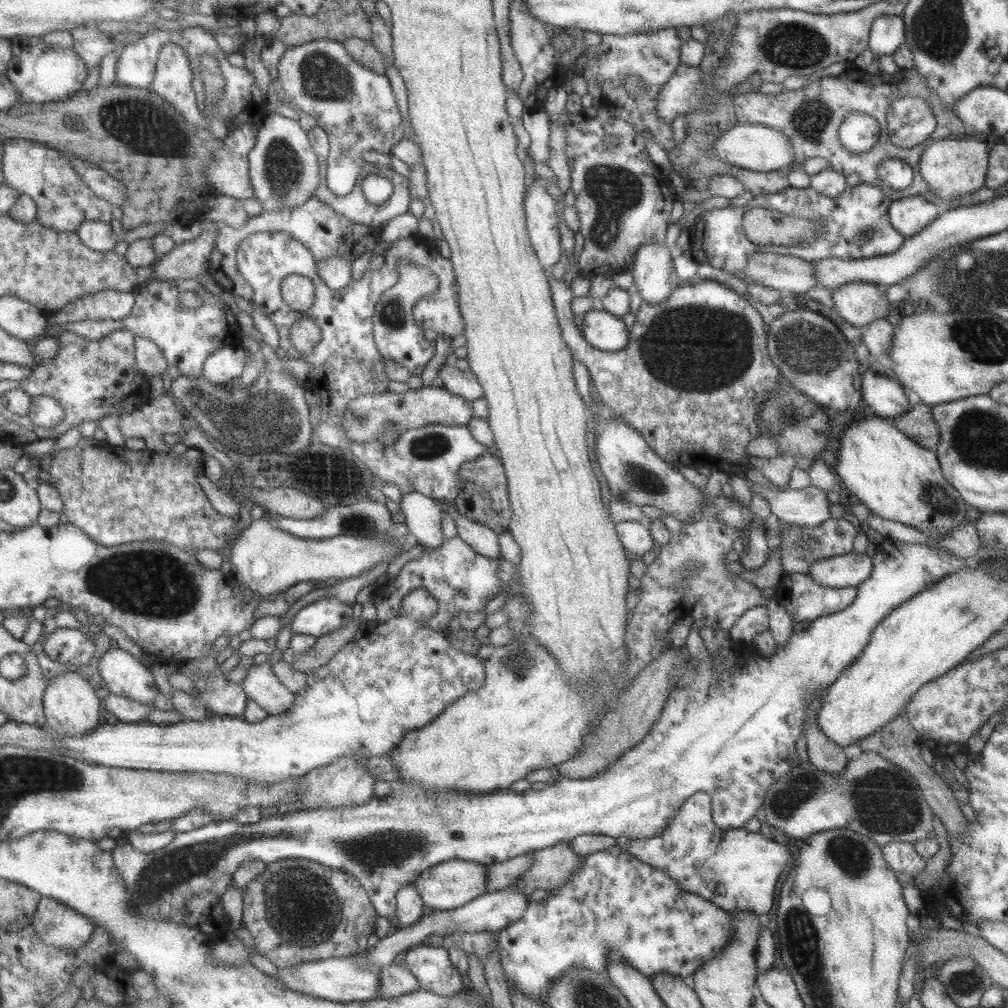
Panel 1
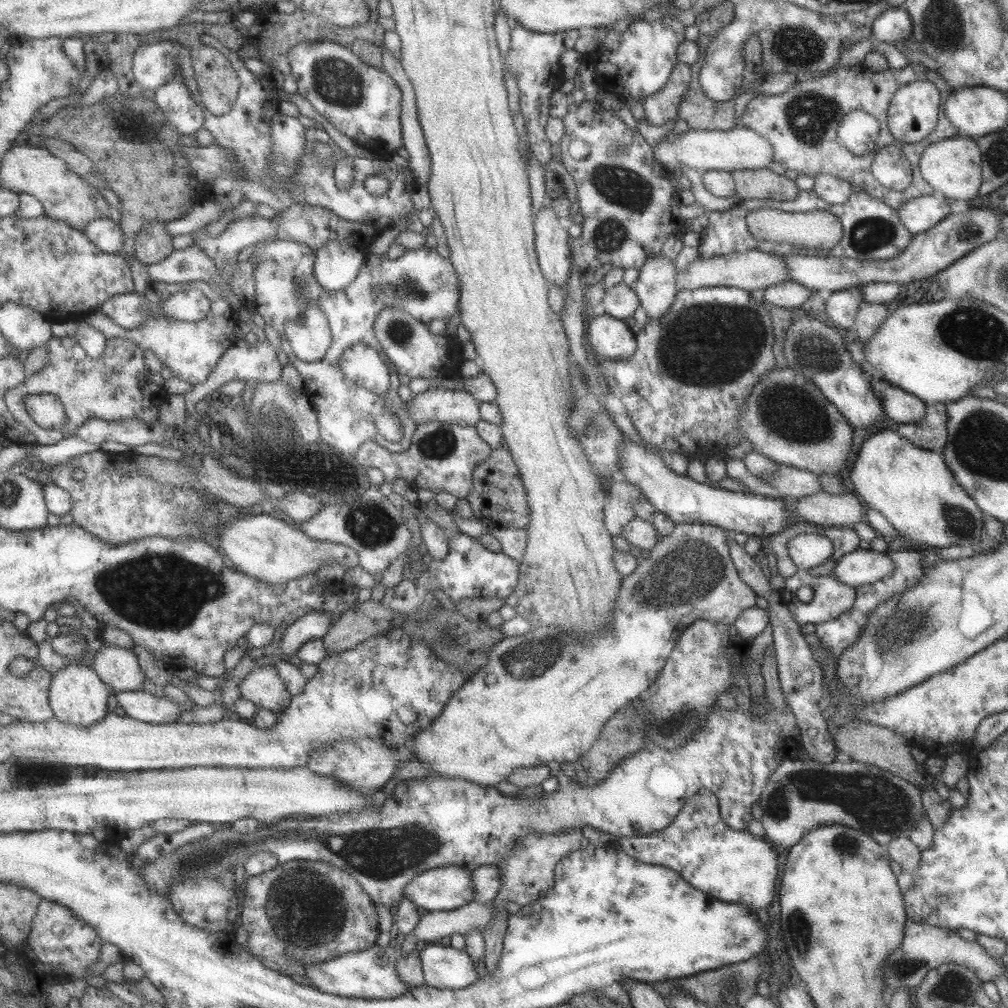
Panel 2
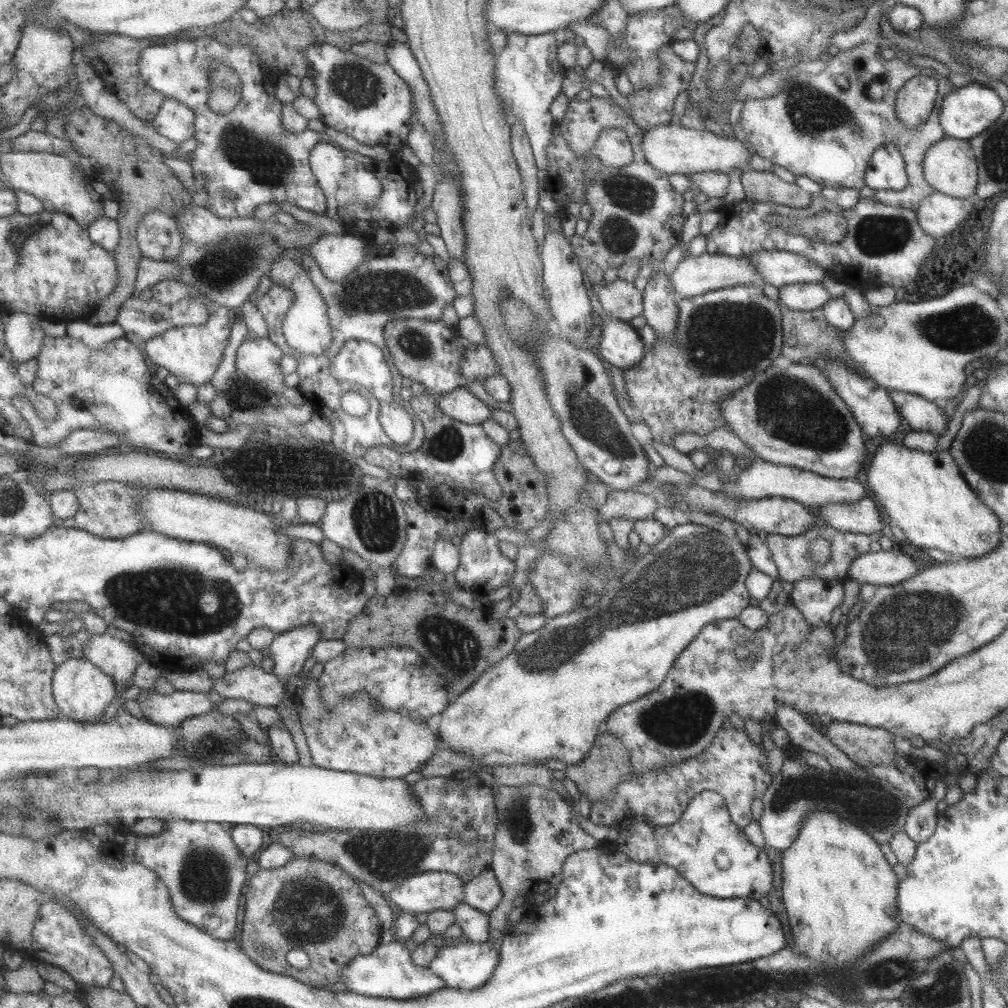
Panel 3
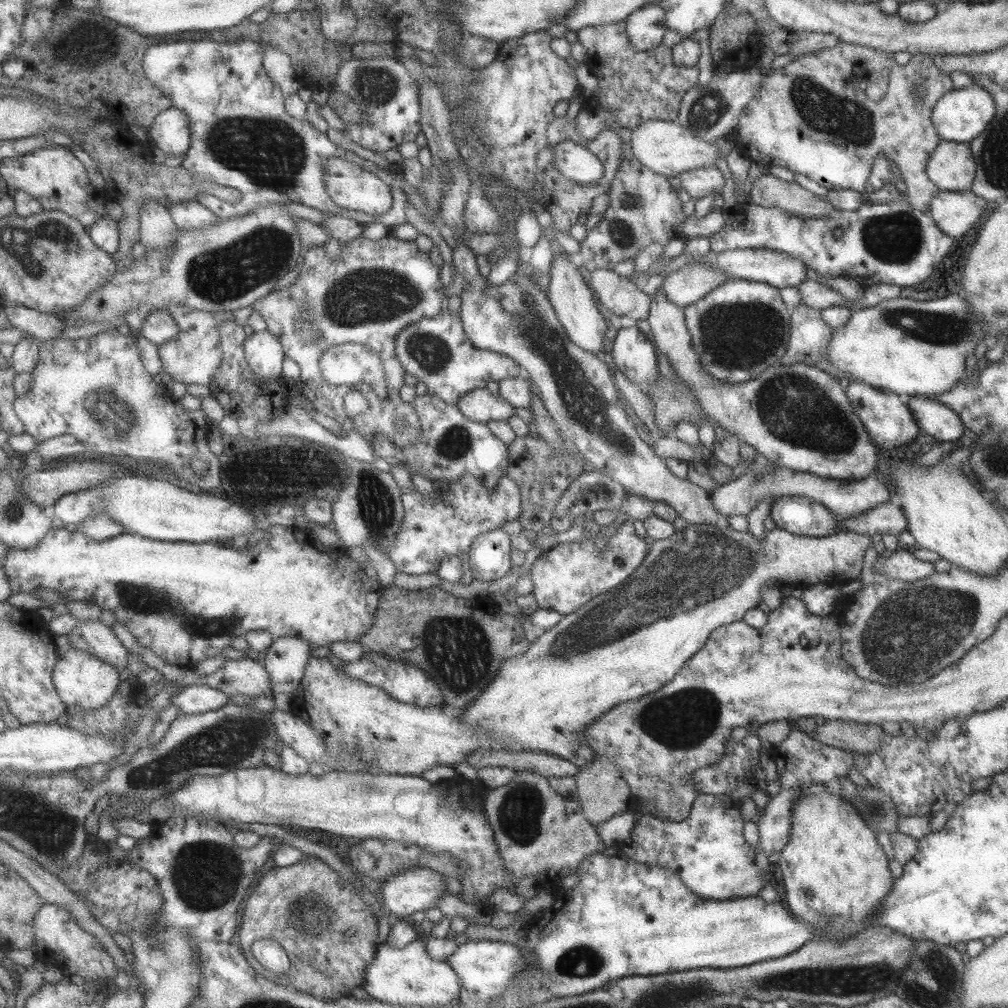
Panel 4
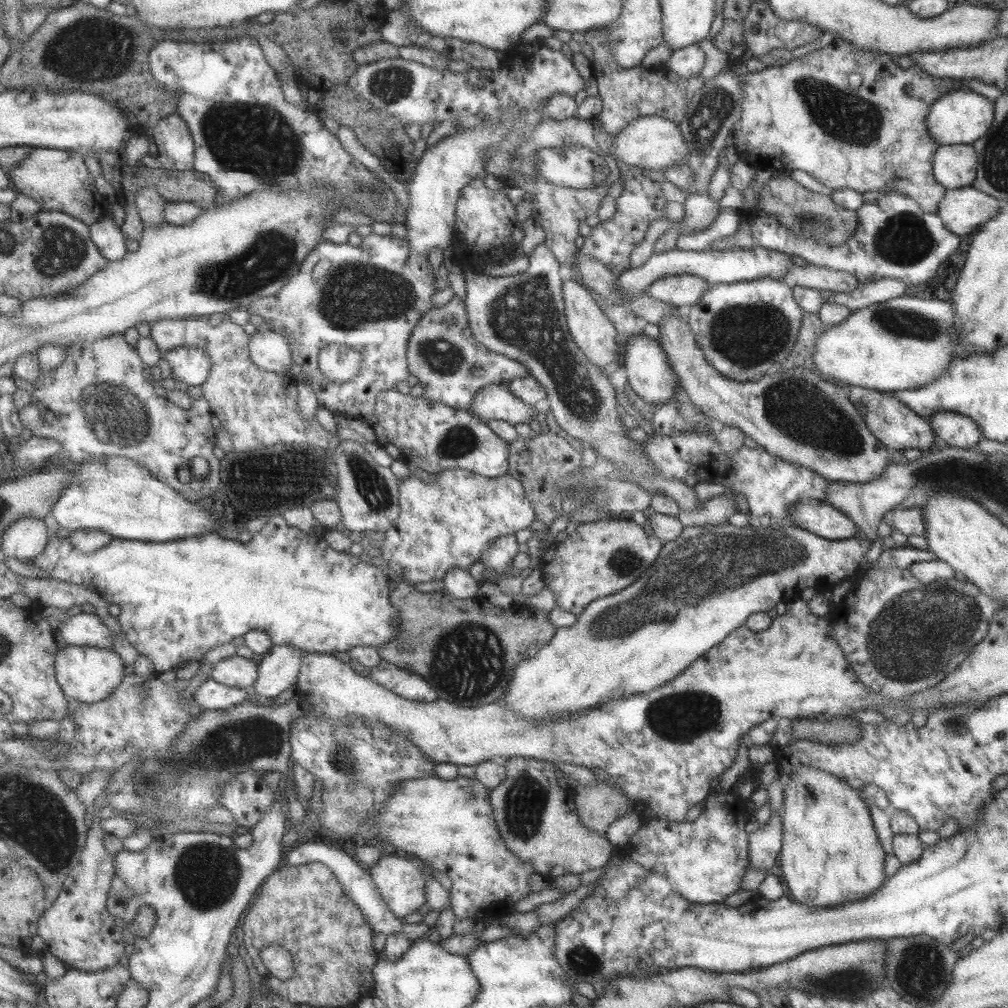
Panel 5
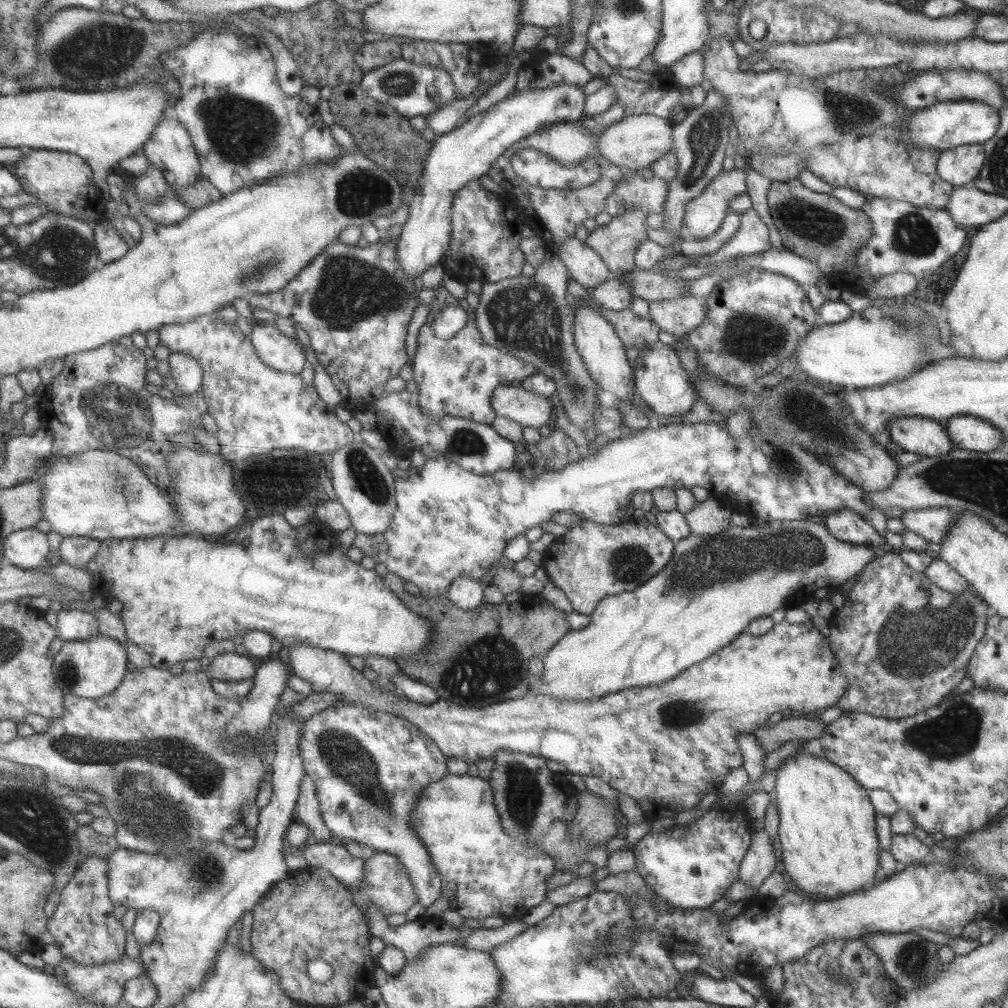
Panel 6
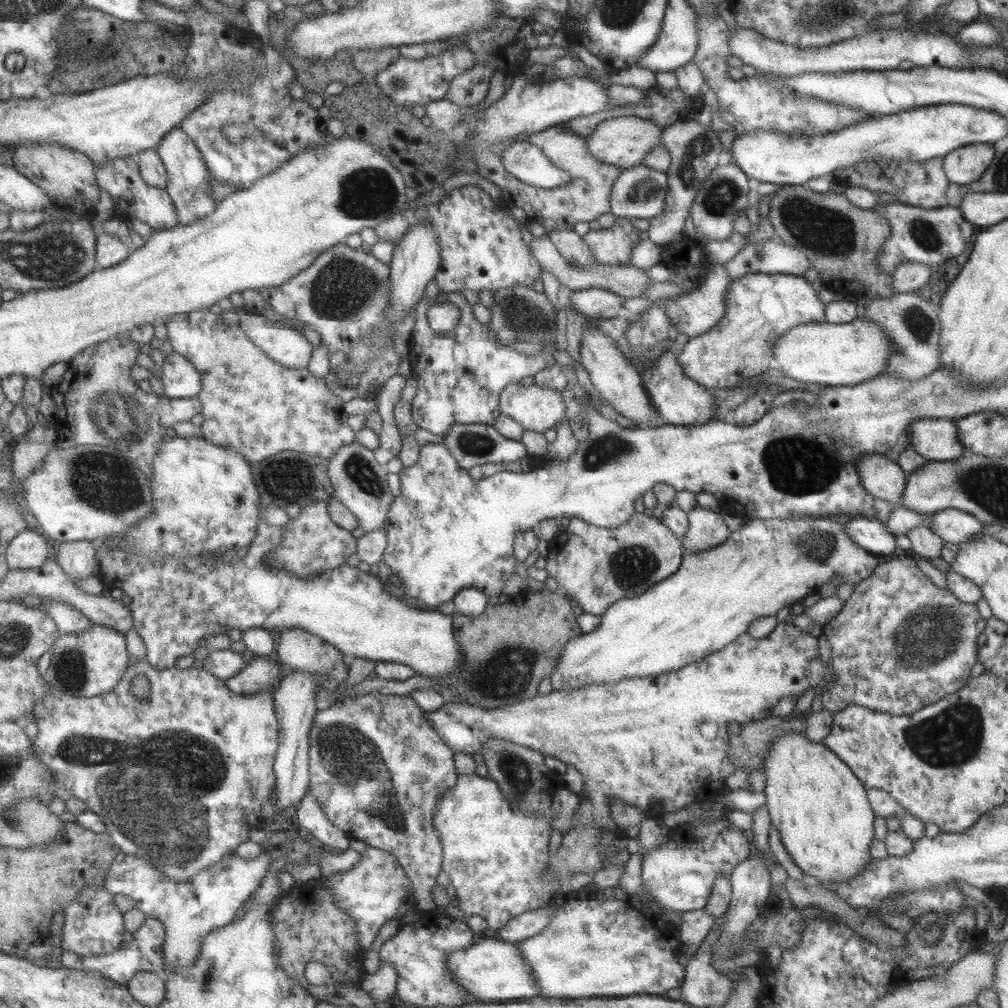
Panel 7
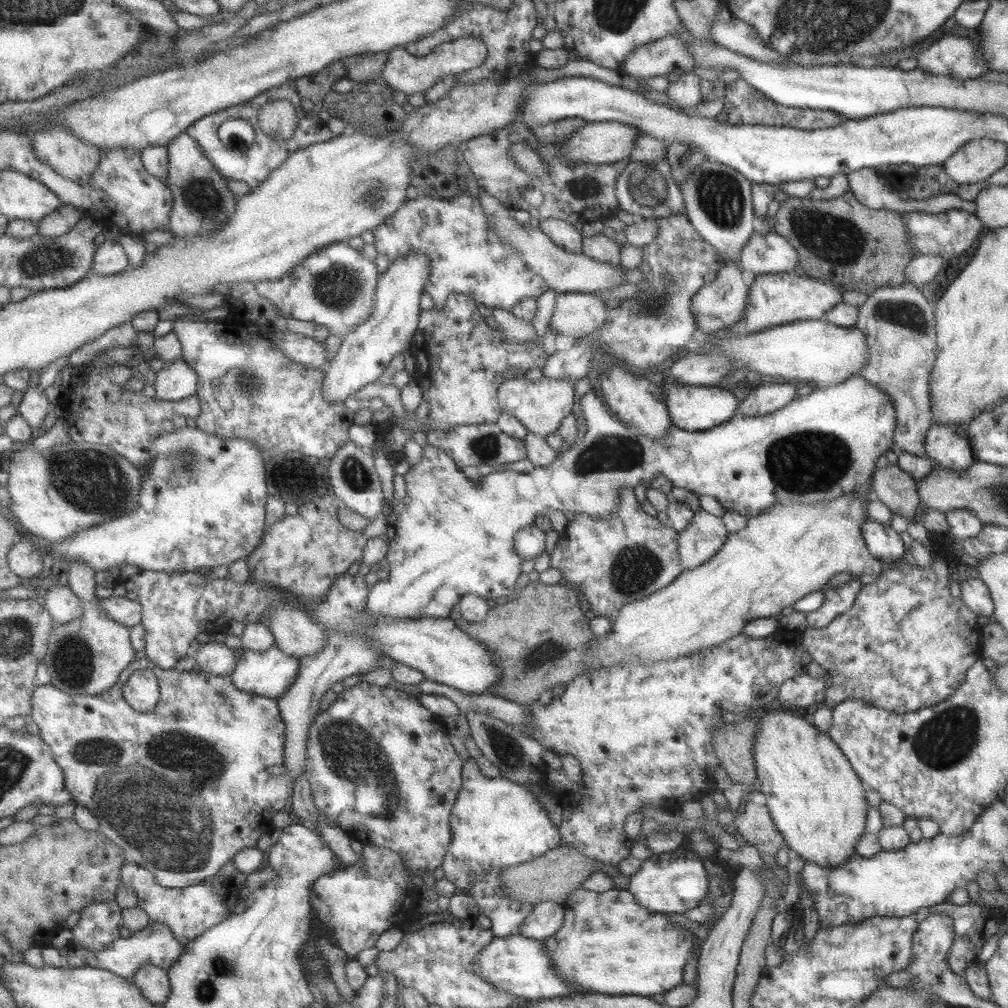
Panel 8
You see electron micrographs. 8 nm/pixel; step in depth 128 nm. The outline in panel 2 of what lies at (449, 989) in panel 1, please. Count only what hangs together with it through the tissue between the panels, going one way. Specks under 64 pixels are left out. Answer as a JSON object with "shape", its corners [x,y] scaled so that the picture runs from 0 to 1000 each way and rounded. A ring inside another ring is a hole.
{"shape":[[[436,935],[423,937],[417,943],[423,976],[438,982],[458,981],[471,976],[480,965],[479,956],[470,954],[462,942],[453,942],[448,937],[438,938]]]}

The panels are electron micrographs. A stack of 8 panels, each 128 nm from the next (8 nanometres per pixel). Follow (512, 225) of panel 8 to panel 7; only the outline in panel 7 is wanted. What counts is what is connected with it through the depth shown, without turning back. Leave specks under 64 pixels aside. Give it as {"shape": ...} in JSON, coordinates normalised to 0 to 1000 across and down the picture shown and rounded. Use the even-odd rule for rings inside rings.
{"shape":[[[539,233],[534,236],[530,236],[529,241],[526,244],[527,250],[535,262],[538,264],[538,268],[541,270],[547,270],[559,284],[564,286],[566,289],[580,288],[584,286],[600,286],[600,288],[608,289],[611,293],[614,293],[617,297],[631,296],[636,294],[636,291],[640,289],[640,286],[644,285],[644,276],[637,267],[630,266],[626,263],[596,263],[592,260],[588,261],[586,265],[582,267],[574,266],[573,262],[567,262],[563,259],[553,244],[548,240],[545,233]]]}

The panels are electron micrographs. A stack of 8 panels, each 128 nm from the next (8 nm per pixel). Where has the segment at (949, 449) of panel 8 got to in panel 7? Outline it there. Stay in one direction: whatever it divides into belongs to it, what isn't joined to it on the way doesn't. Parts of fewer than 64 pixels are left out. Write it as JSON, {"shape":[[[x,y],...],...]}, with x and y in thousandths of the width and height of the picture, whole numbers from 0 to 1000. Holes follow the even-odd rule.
{"shape":[[[910,416],[898,426],[901,440],[920,457],[940,457],[954,451],[949,426],[941,416]]]}

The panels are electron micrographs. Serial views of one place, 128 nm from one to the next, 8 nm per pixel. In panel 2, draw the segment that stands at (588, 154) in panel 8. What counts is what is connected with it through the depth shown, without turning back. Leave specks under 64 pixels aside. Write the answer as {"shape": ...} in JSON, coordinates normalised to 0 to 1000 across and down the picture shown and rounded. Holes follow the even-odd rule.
{"shape":[[[730,123],[723,129],[686,129],[672,136],[663,133],[664,142],[652,140],[646,145],[649,158],[664,172],[672,171],[674,163],[693,169],[694,171],[762,167],[768,159],[766,143],[748,129]]]}

